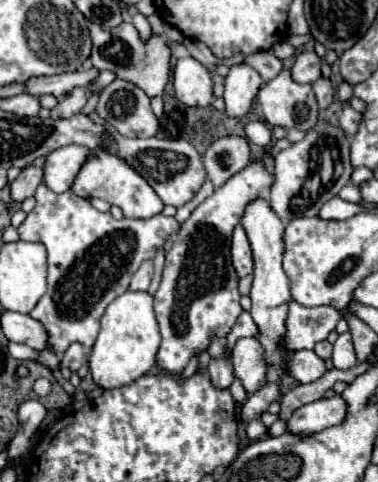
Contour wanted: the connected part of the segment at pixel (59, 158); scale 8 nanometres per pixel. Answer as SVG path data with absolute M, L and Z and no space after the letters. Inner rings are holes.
M63 146L53 150L43 164L45 184L57 194L71 190L79 170L85 166L91 154L93 152L87 146Z

